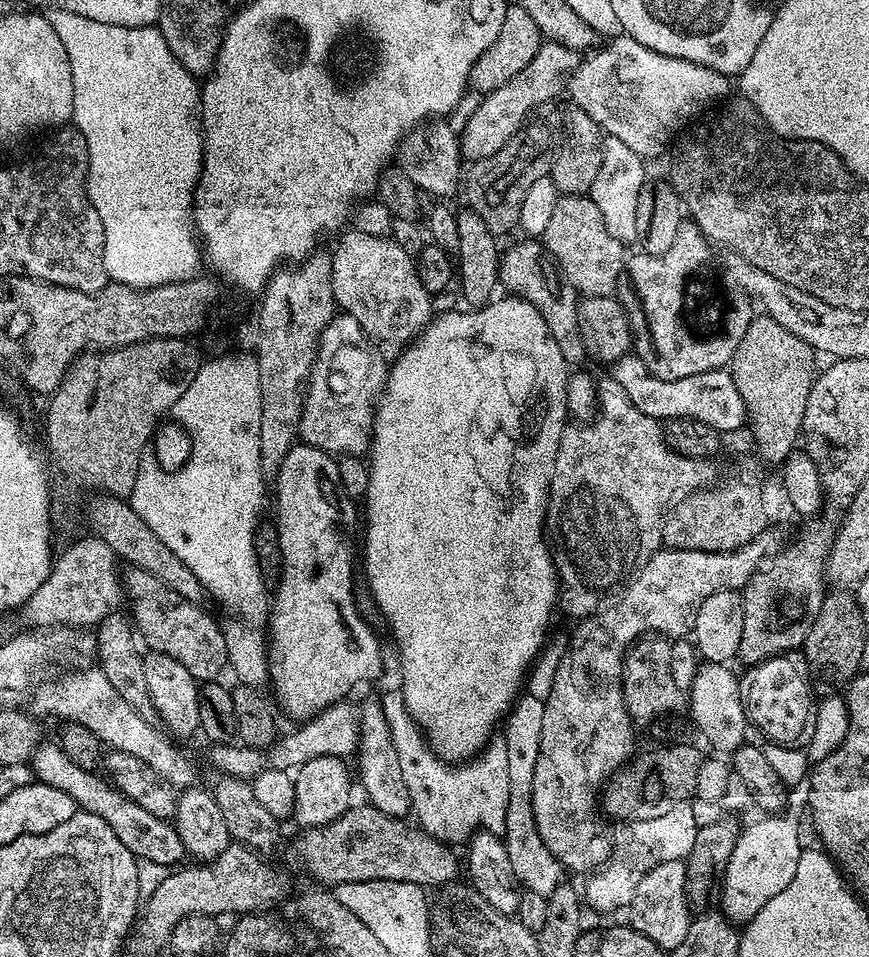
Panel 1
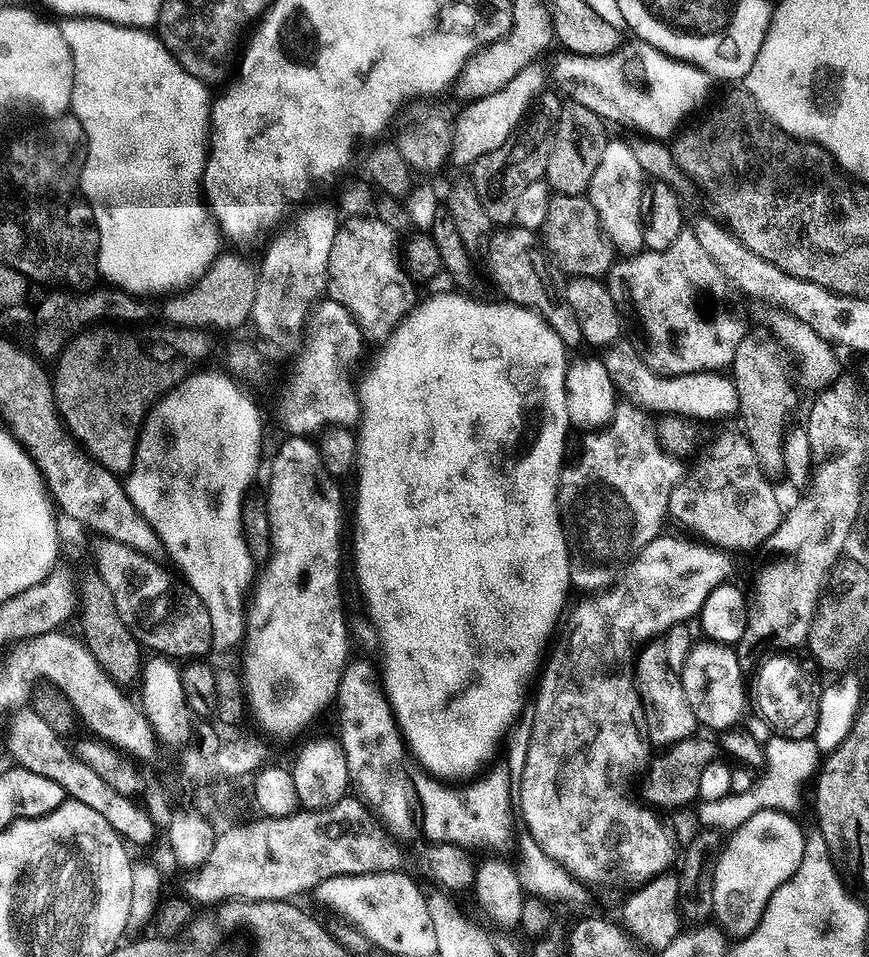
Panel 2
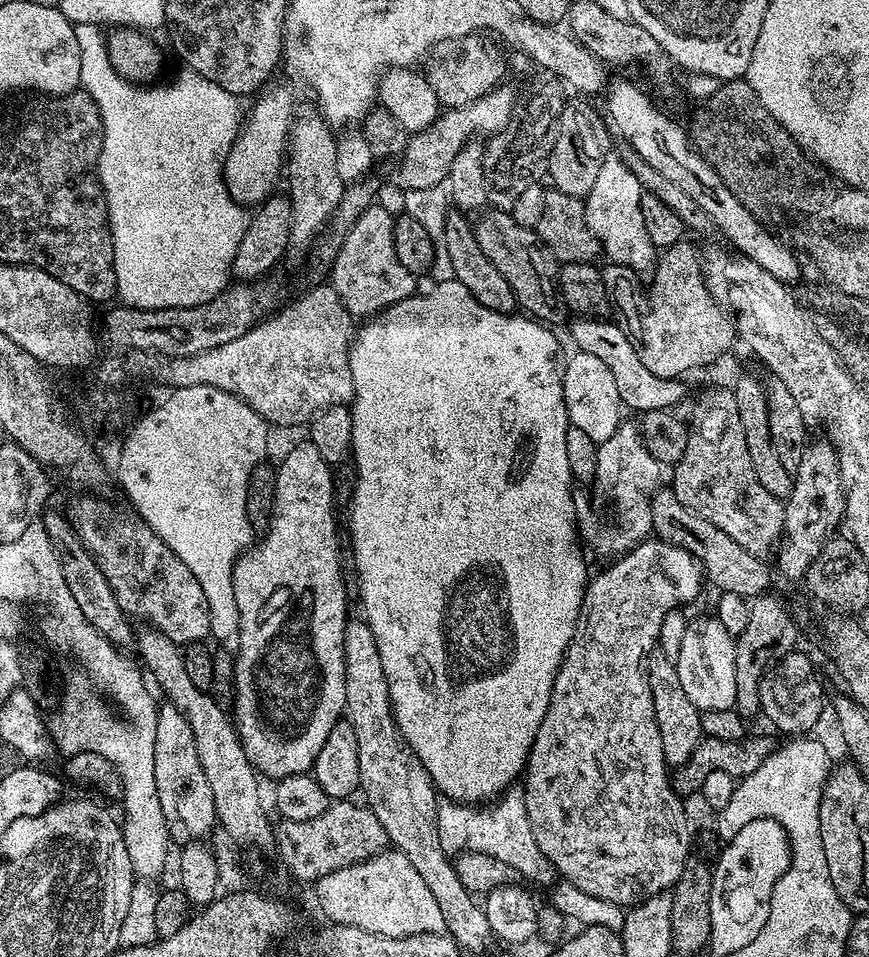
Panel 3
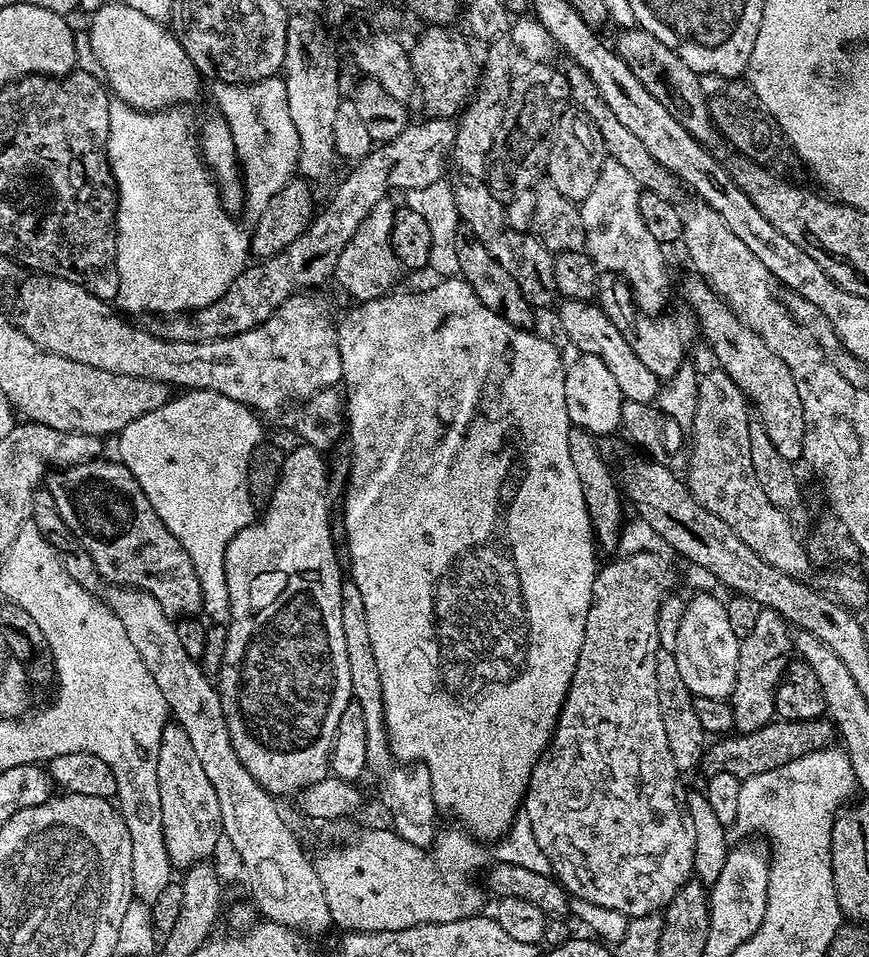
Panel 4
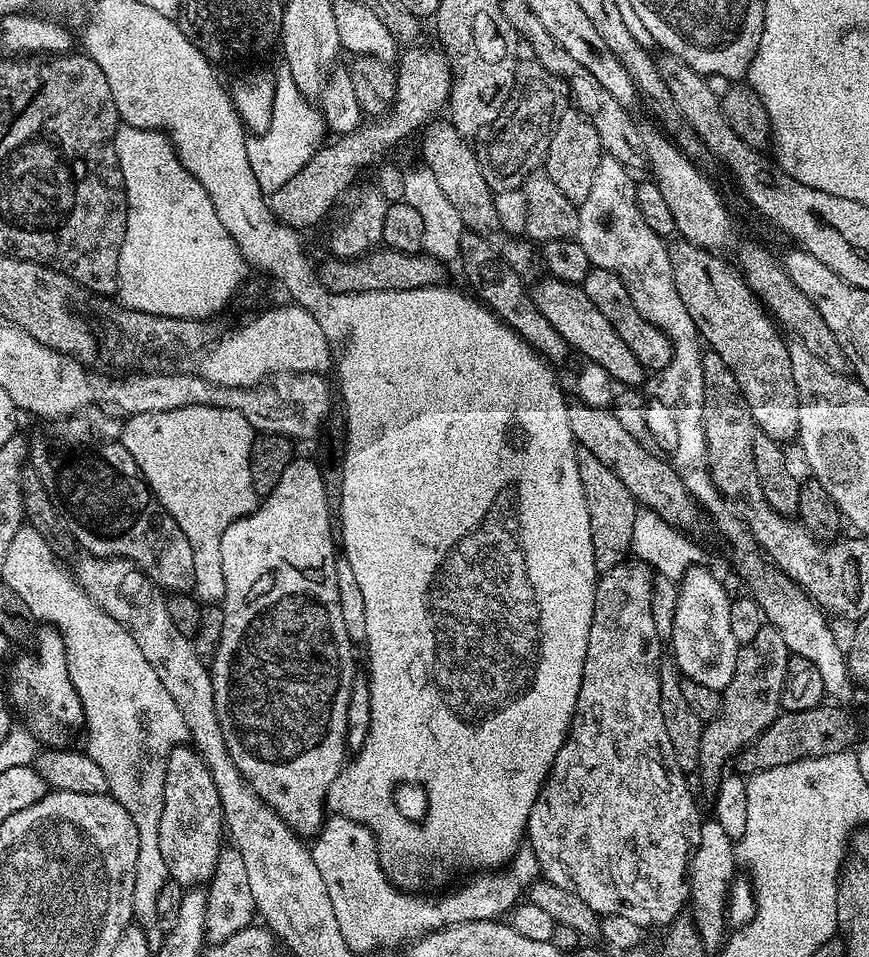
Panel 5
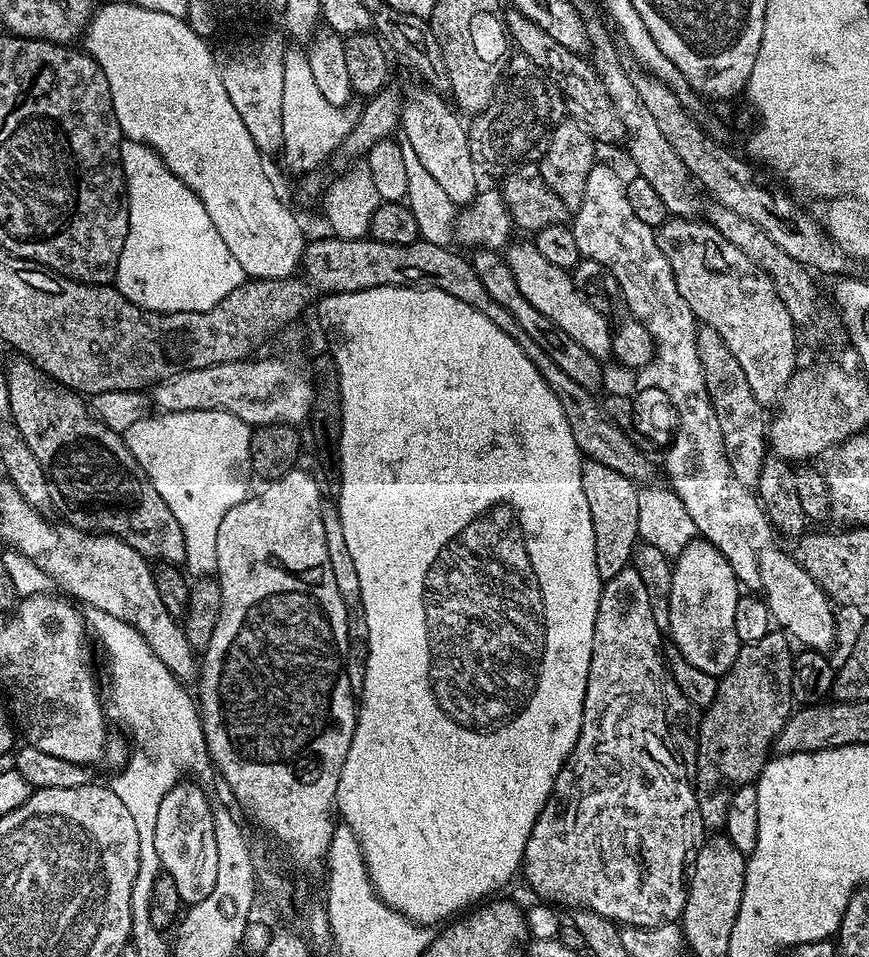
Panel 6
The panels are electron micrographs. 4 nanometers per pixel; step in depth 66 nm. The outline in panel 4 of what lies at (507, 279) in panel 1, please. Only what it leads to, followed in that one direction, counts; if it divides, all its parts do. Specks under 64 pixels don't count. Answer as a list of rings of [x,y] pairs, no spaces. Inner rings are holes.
[[[469,178],[463,182],[465,184],[456,184],[454,188],[457,212],[461,221],[472,231],[472,235],[478,238],[478,242],[482,242],[486,250],[490,250],[494,262],[498,262],[498,266],[502,266],[502,270],[506,270],[506,274],[510,274],[510,278],[518,282],[518,290],[522,290],[522,298],[530,302],[532,309],[548,308],[552,303],[555,305],[558,293],[554,282],[553,253],[549,252],[540,237],[531,231],[516,232],[510,227],[504,213],[505,201],[494,198],[494,194],[490,194],[487,183]]]

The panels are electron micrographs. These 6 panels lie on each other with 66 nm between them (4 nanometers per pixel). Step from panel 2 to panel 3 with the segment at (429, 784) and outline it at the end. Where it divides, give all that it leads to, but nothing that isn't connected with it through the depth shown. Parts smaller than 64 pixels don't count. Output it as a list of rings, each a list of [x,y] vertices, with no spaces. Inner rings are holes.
[[[520,786],[505,788],[495,802],[487,806],[461,804],[445,799],[437,803],[436,821],[438,822],[438,842],[442,842],[442,850],[449,854],[477,852],[498,858],[538,884],[552,886],[557,883],[556,867],[542,854],[538,842],[534,839],[534,830],[530,826],[530,814],[526,814],[526,798]]]

